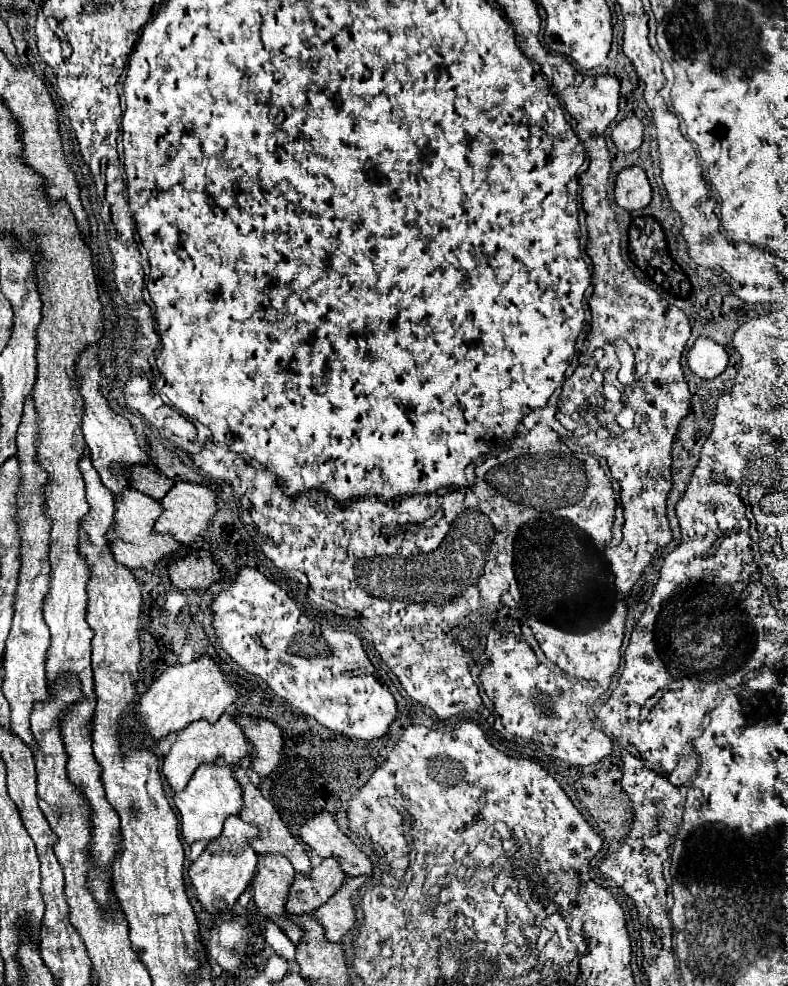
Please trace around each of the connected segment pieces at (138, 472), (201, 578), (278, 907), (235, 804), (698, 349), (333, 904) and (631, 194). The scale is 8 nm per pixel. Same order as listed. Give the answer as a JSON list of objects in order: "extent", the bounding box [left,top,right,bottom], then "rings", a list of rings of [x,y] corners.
[{"extent":[129,463,173,501],"rings":[[[153,463],[135,465],[129,471],[131,471],[129,485],[133,489],[139,489],[141,493],[153,497],[155,501],[159,501],[173,487],[173,481],[169,481],[169,477],[165,473],[161,473]]]},{"extent":[169,549,223,589],"rings":[[[199,549],[199,551],[195,551],[179,561],[169,561],[169,579],[171,579],[175,589],[205,589],[211,583],[219,581],[221,575],[223,575],[221,567],[213,561],[211,551],[205,551],[205,549]]]},{"extent":[249,855,301,945],"rings":[[[259,855],[257,871],[253,881],[249,883],[249,891],[253,893],[253,903],[269,921],[279,925],[287,937],[297,945],[301,939],[301,927],[289,921],[285,913],[285,899],[289,893],[289,885],[293,883],[295,869],[281,855]]]},{"extent":[173,765,241,845],"rings":[[[201,765],[187,787],[173,795],[173,803],[181,815],[181,833],[185,841],[191,845],[195,841],[211,841],[223,831],[223,823],[231,815],[239,815],[241,801],[241,785],[235,781],[233,771],[237,765]]]},{"extent":[687,337,729,379],"rings":[[[699,337],[687,355],[689,369],[701,379],[715,379],[721,375],[729,363],[727,351],[713,339]]]},{"extent":[313,877,369,943],"rings":[[[347,877],[341,885],[341,889],[329,899],[329,903],[321,905],[313,917],[321,927],[325,929],[327,941],[337,943],[345,933],[349,933],[355,925],[355,909],[351,903],[351,897],[369,881],[369,877]]]},{"extent":[615,167,651,211],"rings":[[[627,167],[615,179],[615,203],[627,211],[639,211],[651,201],[651,185],[641,167]]]}]

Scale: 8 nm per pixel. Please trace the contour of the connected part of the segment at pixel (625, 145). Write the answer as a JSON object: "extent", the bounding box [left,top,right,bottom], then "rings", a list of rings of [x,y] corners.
{"extent":[611,117,643,153],"rings":[[[627,117],[615,127],[615,131],[611,133],[611,139],[613,139],[617,151],[631,153],[643,141],[643,123],[637,117]]]}

